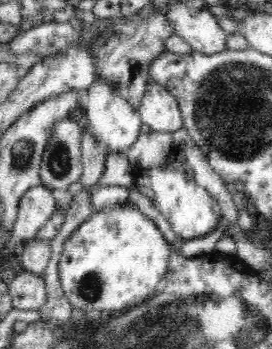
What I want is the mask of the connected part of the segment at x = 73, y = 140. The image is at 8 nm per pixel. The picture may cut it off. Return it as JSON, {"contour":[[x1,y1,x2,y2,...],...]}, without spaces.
{"contour":[[71,117,59,120,53,126,52,138,41,160,41,182,49,190,68,190,73,182,79,181,83,172,83,129]]}

